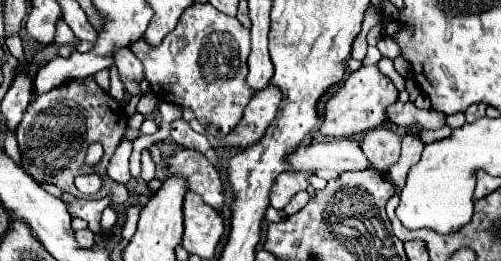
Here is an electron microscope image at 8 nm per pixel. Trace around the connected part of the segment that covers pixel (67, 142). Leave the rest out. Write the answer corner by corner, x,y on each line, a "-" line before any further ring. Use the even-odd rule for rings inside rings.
93,77
81,79
81,81
69,81
65,87
51,89
49,93
43,93
41,97
35,97
17,127
17,141
23,155
23,167
37,179
45,183
53,183
61,191
67,191
75,197
83,197
83,193
77,191
73,179
77,175
89,175
99,173
103,179
103,187
99,193
95,193
95,199
103,199
107,195
113,195
115,205
123,205
129,199
129,191
125,185
109,179
105,171
111,155
115,153
117,145
121,143
127,129
127,115
119,101
115,101
109,93
105,93
-
99,141
103,143
105,155
95,167
85,167
85,151
87,147

